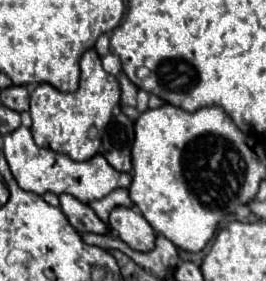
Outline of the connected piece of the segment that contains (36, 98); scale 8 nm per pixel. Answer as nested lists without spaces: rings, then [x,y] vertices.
[[[91,48],[83,54],[83,62],[81,62],[81,84],[75,92],[59,92],[57,88],[53,88],[51,84],[39,84],[33,94],[30,95],[29,113],[32,119],[31,134],[35,138],[35,144],[41,148],[49,148],[53,152],[61,152],[67,154],[73,160],[89,160],[89,156],[97,154],[99,146],[101,146],[101,132],[105,130],[105,126],[111,120],[113,108],[120,102],[121,88],[119,82],[115,80],[115,76],[107,74],[101,66],[101,58],[99,54]]]

